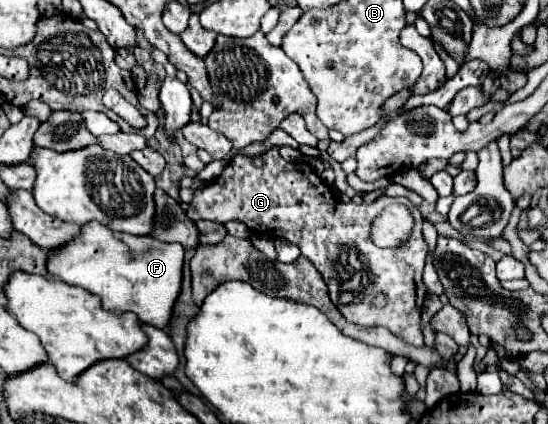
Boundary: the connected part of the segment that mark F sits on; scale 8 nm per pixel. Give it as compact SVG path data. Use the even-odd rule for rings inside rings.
M91 221L81 227L79 237L75 237L71 243L63 245L61 249L53 251L53 255L49 255L49 275L99 295L103 299L103 305L109 311L117 311L117 315L131 311L143 323L167 329L173 317L175 301L181 291L181 281L183 281L183 247L179 243L163 243L149 235L137 237L129 233L119 233L97 221Z

